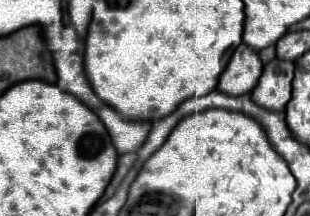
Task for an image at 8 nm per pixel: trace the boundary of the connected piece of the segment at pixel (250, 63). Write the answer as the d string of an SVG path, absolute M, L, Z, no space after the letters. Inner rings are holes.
M242 43L234 51L226 71L220 75L218 89L226 95L246 95L256 87L260 73L262 63L258 59L258 53L254 49L250 51L250 47Z

